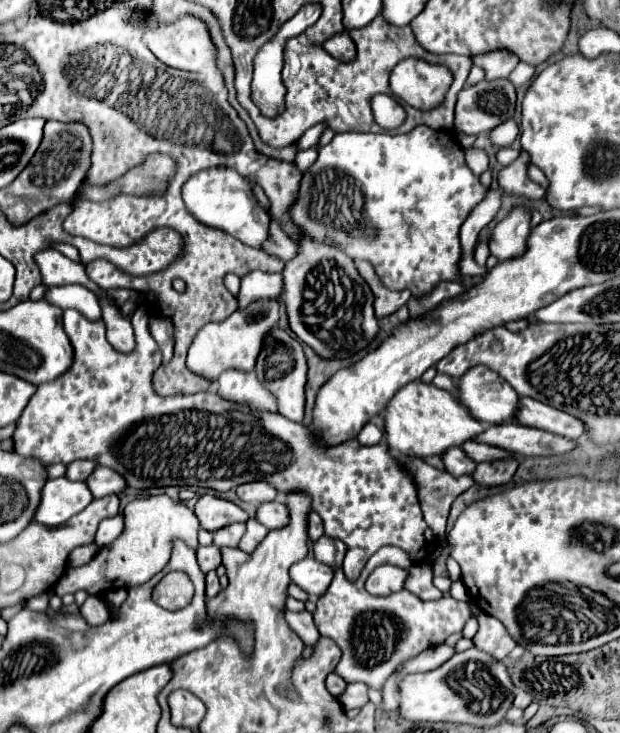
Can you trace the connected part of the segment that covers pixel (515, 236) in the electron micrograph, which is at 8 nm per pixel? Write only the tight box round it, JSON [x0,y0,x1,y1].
[489,207,531,259]

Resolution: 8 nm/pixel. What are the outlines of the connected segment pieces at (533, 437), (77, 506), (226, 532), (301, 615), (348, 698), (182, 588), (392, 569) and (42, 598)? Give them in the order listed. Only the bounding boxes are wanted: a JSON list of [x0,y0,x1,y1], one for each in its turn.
[[473,423,575,457],[33,477,91,527],[213,523,245,547],[285,609,319,657],[339,683,369,709],[153,573,193,611],[367,565,407,595],[25,593,51,611]]

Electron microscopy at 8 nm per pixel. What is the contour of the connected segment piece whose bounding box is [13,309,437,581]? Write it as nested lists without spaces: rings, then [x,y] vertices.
[[[75,309],[63,311],[63,329],[73,347],[73,363],[57,379],[41,383],[33,399],[27,403],[13,433],[13,451],[17,455],[37,459],[43,465],[67,465],[75,459],[91,459],[97,465],[115,469],[121,477],[125,477],[127,485],[135,489],[149,489],[153,483],[153,487],[191,485],[229,491],[241,483],[265,479],[277,489],[275,500],[281,503],[285,503],[289,491],[307,491],[307,495],[313,497],[313,511],[319,513],[325,523],[325,535],[341,539],[347,545],[343,571],[349,581],[355,581],[359,577],[367,557],[371,557],[383,545],[395,545],[407,551],[413,563],[423,563],[429,557],[429,539],[433,539],[433,549],[437,541],[435,535],[425,535],[427,523],[423,529],[423,513],[417,499],[415,479],[389,453],[385,443],[363,447],[357,445],[357,439],[351,439],[337,447],[315,447],[315,439],[305,425],[287,421],[279,413],[259,411],[251,409],[245,403],[227,401],[213,391],[161,397],[151,387],[151,377],[159,367],[161,355],[159,347],[147,333],[149,317],[143,309],[137,309],[131,317],[131,323],[135,334],[135,349],[131,353],[119,353],[105,339],[103,321],[87,321]]]

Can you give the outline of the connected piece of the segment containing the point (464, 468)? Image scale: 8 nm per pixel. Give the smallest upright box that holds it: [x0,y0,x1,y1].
[441,447,475,477]

